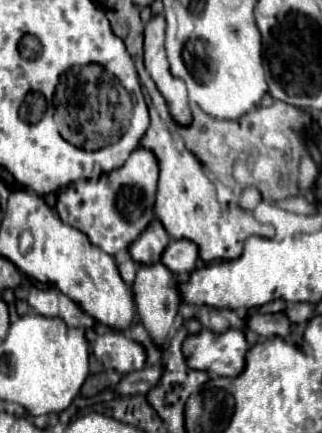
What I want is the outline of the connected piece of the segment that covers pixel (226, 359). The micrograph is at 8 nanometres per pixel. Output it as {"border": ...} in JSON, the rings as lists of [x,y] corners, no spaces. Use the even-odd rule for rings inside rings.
{"border":[[[203,328],[199,334],[189,334],[181,350],[189,368],[233,378],[245,368],[247,338],[243,330],[235,328],[221,334]]]}

